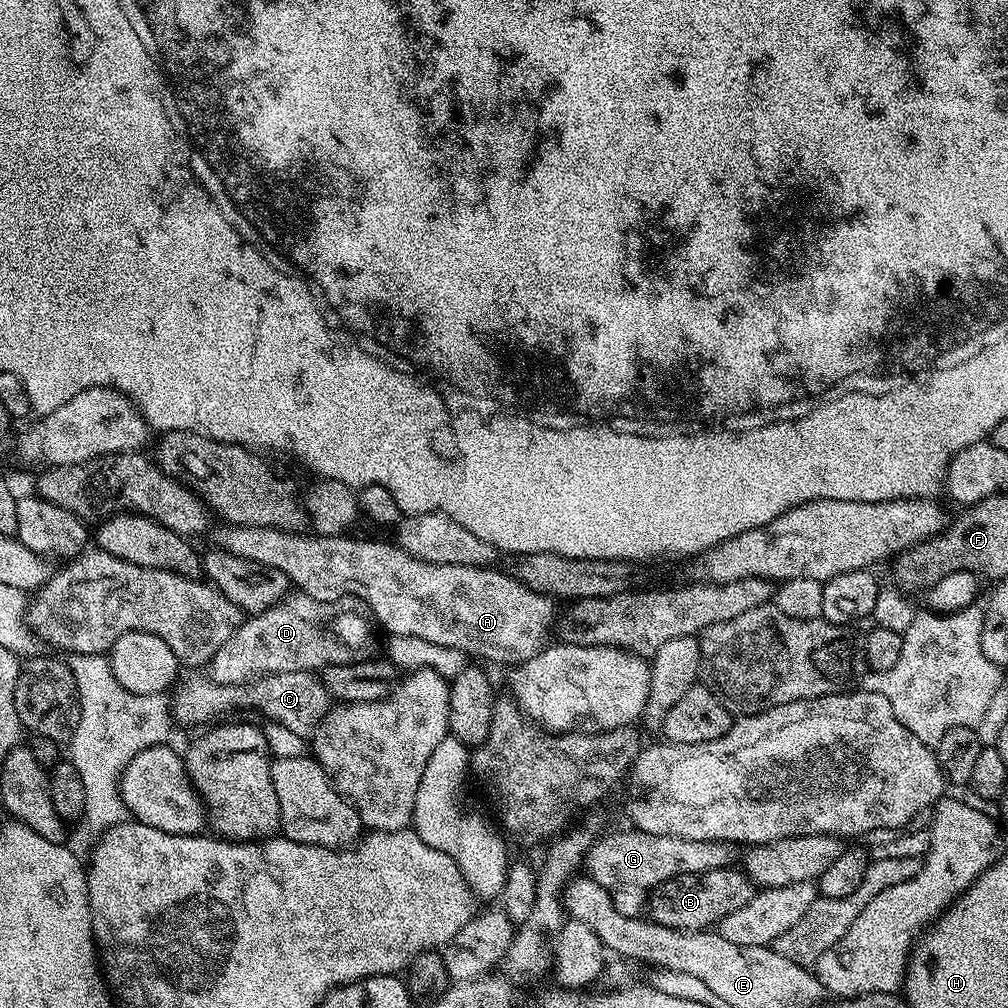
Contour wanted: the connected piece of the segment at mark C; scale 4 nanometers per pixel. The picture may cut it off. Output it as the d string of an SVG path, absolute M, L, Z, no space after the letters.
M311 671L274 673L238 685L222 685L211 678L188 680L182 684L175 689L176 697L173 695L170 700L172 719L177 725L207 725L212 722L207 720L224 716L235 708L253 708L261 712L264 720L278 722L286 726L286 730L294 730L294 734L308 738L316 731L317 724L324 719L330 707L330 697L324 688L323 679Z

